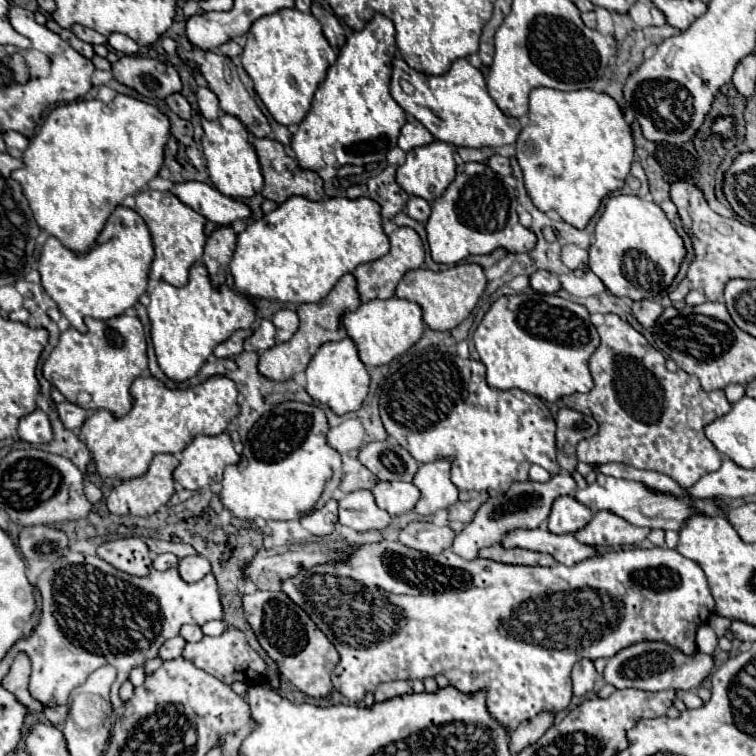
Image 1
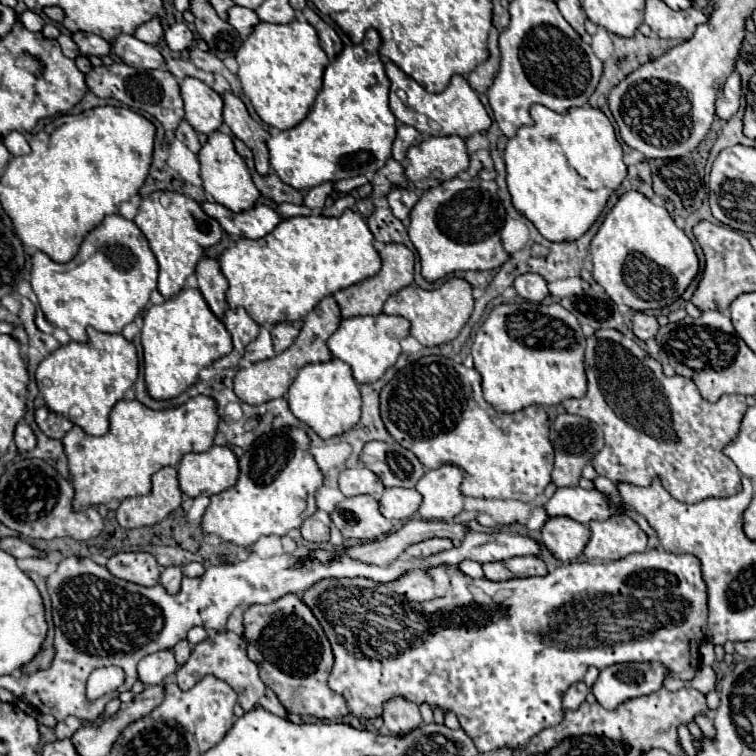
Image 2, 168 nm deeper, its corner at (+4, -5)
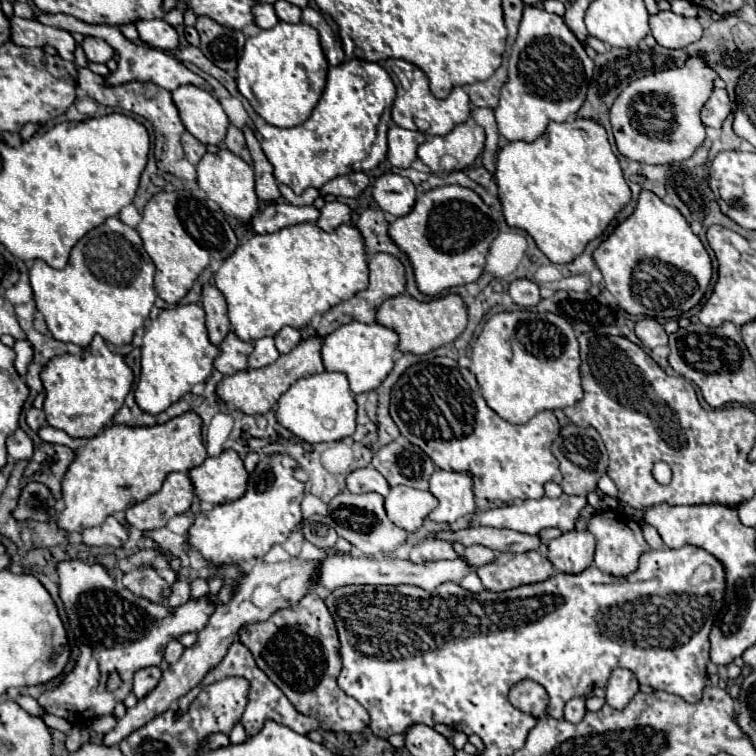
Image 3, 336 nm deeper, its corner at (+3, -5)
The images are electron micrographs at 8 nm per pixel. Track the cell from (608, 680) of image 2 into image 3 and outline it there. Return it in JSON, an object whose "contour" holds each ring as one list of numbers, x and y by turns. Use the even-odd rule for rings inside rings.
{"contour":[[613,669,613,671,615,679,607,681,605,701,613,709,625,709,631,703,631,699,639,693,639,681,635,673,631,673,629,669]]}

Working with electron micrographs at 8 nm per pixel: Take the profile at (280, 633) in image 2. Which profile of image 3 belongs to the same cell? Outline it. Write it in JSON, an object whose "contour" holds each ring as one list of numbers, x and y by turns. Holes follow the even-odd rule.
{"contour":[[311,591,303,595,295,605,287,609,275,611,267,621,263,623,251,623,239,631,241,643,253,653,257,665,261,671,267,673,267,677,285,693,285,697,293,703,293,707,309,717,315,717,319,725,325,731,345,731,345,733,361,733,369,725,369,713,349,695,345,695,337,687,337,675,341,671,341,657,339,657,339,639,337,629,333,623,331,613,327,611,323,599]]}

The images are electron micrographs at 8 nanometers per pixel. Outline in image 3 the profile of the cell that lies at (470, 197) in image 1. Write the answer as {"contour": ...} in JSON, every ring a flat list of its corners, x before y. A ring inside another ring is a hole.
{"contour":[[445,185,419,195,413,211,389,227,391,239,407,253,425,295,439,295,449,287,479,279,495,231,489,205,473,189,461,185]]}

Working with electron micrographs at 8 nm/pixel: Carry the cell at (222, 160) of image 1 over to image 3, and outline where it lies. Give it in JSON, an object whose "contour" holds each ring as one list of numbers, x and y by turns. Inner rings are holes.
{"contour":[[219,149,217,153,205,153,197,165,197,183,207,193,211,201,215,201,223,213,237,217,237,219,251,219,257,213,257,193,255,193,255,175,253,169,241,159,235,157,229,149]]}

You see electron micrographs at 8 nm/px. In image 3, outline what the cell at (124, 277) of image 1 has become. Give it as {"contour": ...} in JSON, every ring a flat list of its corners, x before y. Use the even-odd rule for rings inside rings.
{"contour":[[109,217,103,225,89,231,71,251,71,257,65,269,53,269,39,259,29,269,29,281,35,293,35,303,37,303,37,309,43,313,51,335,59,341,75,343,79,347,87,347,93,335,101,335,107,343,113,343,113,345,131,343,133,333,139,327,143,327,157,299,153,275,155,275,155,265,151,257,145,253,139,233,133,227,125,225,119,217]]}

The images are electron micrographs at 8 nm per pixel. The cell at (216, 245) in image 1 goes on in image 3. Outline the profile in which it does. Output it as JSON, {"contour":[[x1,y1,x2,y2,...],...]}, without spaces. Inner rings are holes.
{"contour":[[211,283,203,285,203,293,201,293,203,301,203,309,207,313,207,329,209,329,209,339,211,343,219,345,225,335,229,333,231,325,229,325,229,317,227,317,227,303,223,293,219,293,219,289]]}

